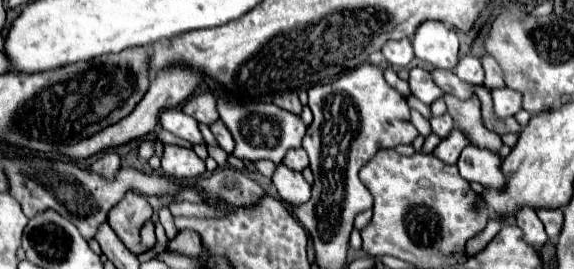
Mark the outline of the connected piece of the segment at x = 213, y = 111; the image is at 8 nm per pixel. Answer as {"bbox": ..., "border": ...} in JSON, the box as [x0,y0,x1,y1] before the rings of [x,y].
{"bbox":[183,93,219,125],"border":[[[201,93],[201,95],[195,95],[191,97],[185,105],[183,105],[183,111],[191,117],[195,117],[199,123],[205,123],[205,125],[213,125],[217,119],[219,119],[219,113],[217,113],[217,103],[215,103],[215,97],[211,93]]]}

